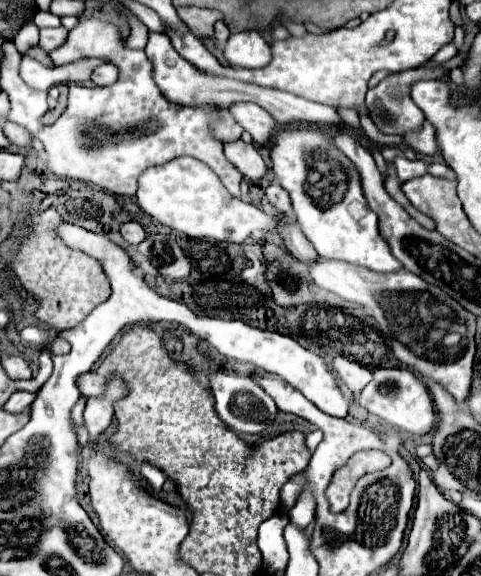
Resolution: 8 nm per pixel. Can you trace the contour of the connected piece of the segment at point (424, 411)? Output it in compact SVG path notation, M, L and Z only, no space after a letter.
M376 368L372 382L362 390L358 402L368 412L412 436L424 436L434 428L434 406L430 392L426 384L408 368Z

